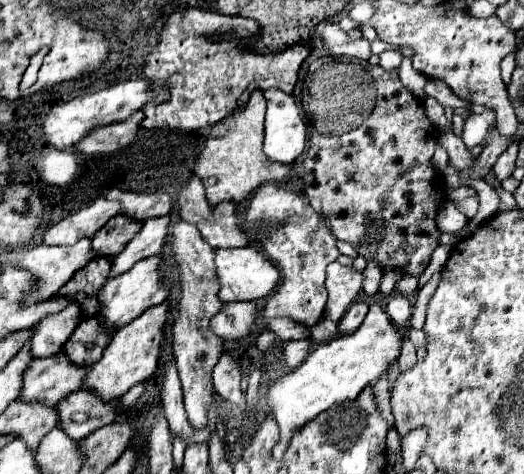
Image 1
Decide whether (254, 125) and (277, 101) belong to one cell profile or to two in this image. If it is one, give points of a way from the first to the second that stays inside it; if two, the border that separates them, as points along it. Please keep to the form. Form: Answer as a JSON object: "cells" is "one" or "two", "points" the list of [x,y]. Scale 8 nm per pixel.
{"cells":"two","points":[[263,93],[264,98],[267,102],[267,112],[265,115],[265,138],[263,143],[264,154],[274,162],[281,162],[282,164],[292,165]]}

